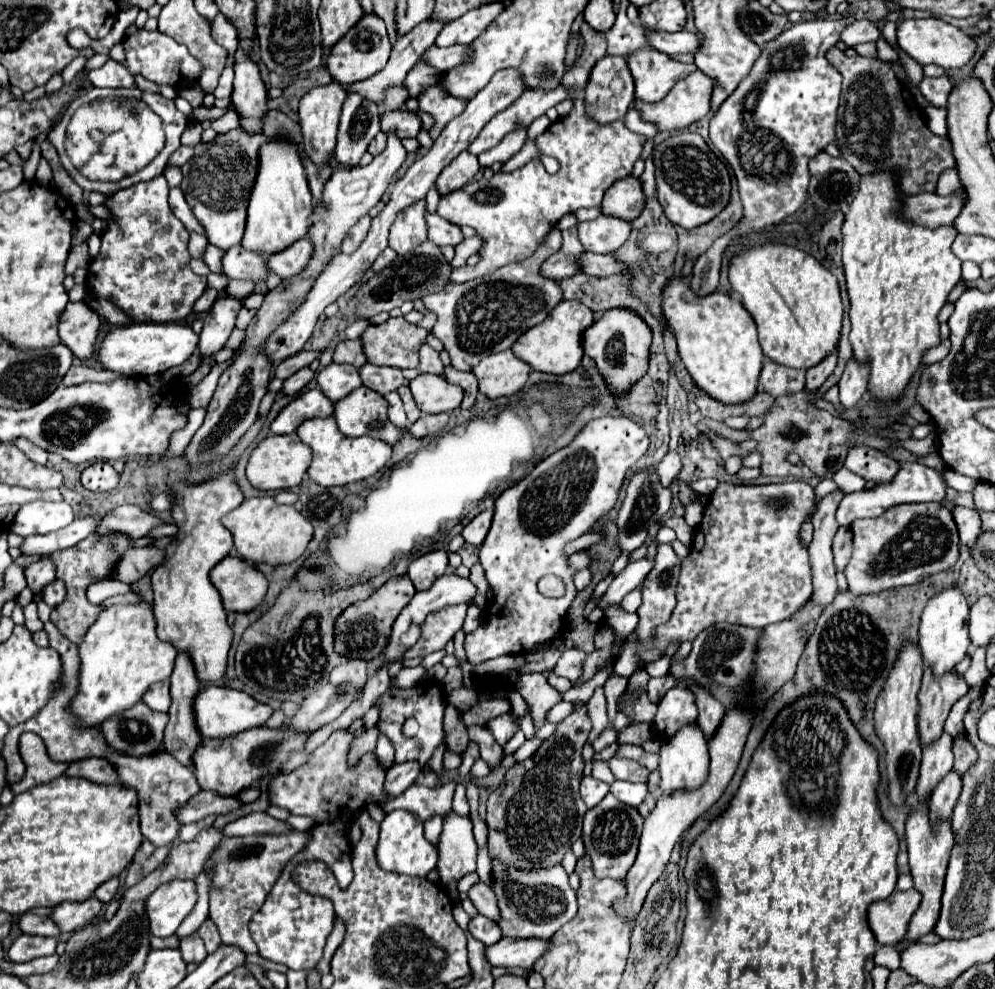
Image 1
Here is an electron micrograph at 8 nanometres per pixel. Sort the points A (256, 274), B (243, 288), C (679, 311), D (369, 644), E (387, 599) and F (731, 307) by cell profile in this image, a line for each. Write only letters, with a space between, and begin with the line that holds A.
A
B
C F
D E

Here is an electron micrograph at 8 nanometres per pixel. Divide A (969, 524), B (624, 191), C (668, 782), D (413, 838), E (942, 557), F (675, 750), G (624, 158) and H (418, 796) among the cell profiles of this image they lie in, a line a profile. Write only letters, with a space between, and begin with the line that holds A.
A
B
C F
D
E
G
H

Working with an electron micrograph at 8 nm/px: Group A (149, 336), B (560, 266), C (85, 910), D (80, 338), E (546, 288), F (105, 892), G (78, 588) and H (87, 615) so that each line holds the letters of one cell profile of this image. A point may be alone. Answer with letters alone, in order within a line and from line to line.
A
B
C
D
E
F
G H

